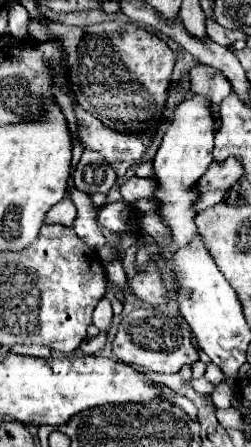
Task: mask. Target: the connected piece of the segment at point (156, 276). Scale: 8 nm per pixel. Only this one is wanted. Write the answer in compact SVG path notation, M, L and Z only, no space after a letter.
M148 266L146 272L136 274L130 280L130 288L132 288L134 296L138 296L140 300L146 300L146 302L150 302L154 306L168 302L168 292L164 290L160 272L154 266Z

